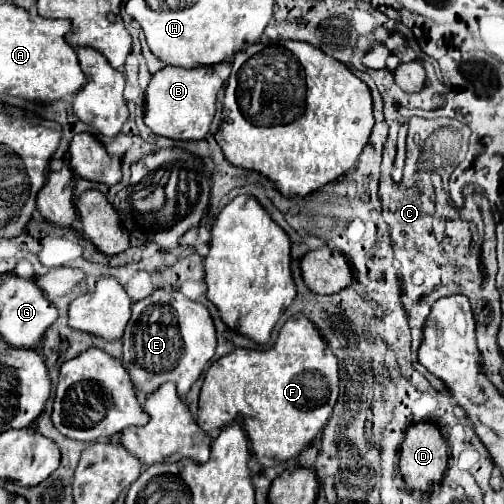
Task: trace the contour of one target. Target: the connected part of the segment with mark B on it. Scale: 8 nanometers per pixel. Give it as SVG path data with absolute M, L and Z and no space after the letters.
M166 66L152 76L146 88L144 124L154 134L170 140L202 140L208 134L208 126L216 114L216 94L222 86L222 78L208 66L194 70Z

